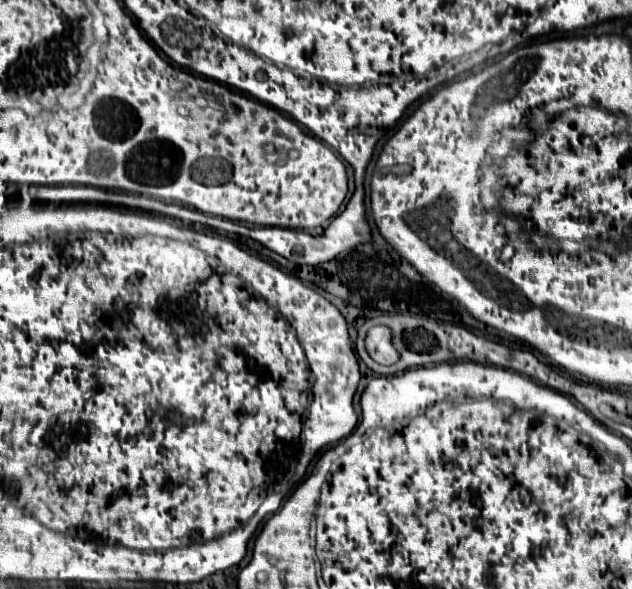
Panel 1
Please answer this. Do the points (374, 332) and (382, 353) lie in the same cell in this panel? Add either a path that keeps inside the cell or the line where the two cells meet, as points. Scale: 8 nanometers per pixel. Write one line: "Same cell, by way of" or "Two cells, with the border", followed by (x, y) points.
Same cell, by way of (383, 341)

